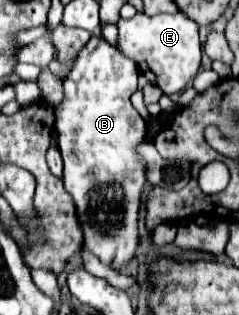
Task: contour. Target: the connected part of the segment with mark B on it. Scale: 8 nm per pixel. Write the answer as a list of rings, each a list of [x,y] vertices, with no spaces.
[[[92,34],[64,80],[62,102],[54,108],[54,130],[58,130],[58,146],[64,160],[64,188],[76,206],[84,234],[82,246],[116,272],[136,256],[140,244],[138,214],[144,186],[148,184],[148,164],[136,150],[146,140],[148,128],[130,104],[136,88],[136,62],[120,54],[102,36]]]

